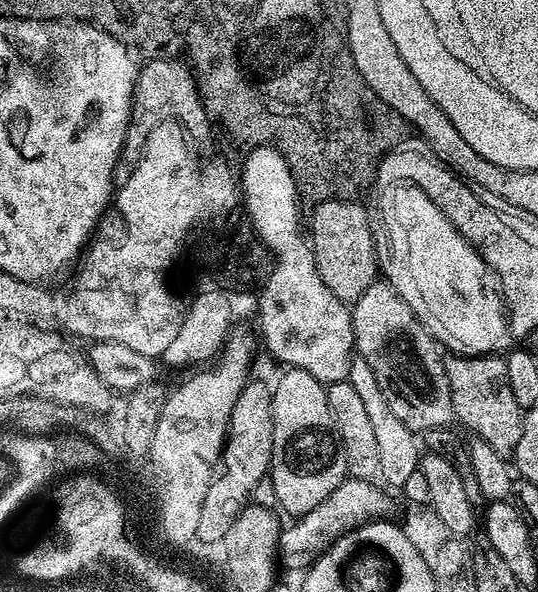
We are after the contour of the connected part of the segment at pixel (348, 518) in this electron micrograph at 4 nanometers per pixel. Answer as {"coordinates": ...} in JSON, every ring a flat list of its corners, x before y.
{"coordinates":[[347,477,316,509,293,520,291,527,283,526,276,540,280,563,286,567,305,568,315,557,329,549,340,535,371,521,381,520,390,511,390,499,369,479]]}

